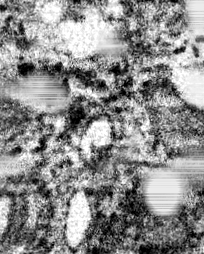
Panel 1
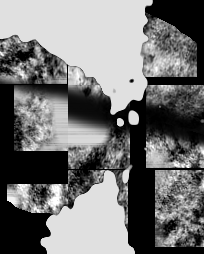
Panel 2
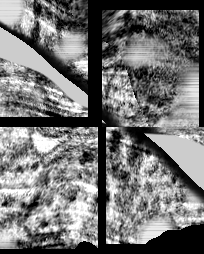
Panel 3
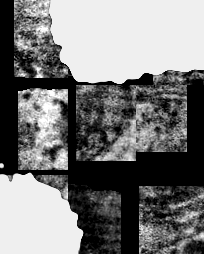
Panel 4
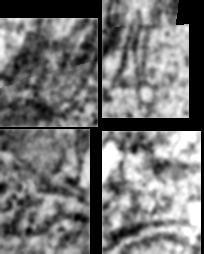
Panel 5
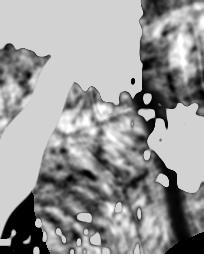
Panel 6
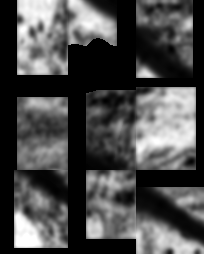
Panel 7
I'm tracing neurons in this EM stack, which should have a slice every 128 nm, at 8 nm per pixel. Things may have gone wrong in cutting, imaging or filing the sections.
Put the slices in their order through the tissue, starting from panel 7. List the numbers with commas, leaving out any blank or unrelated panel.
7, 1, 3, 6, 5, 2, 4

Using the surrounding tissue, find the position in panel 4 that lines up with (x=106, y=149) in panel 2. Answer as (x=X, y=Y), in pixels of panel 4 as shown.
(x=90, y=96)

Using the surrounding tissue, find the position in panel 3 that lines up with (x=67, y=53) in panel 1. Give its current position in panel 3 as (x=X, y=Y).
(x=84, y=158)

